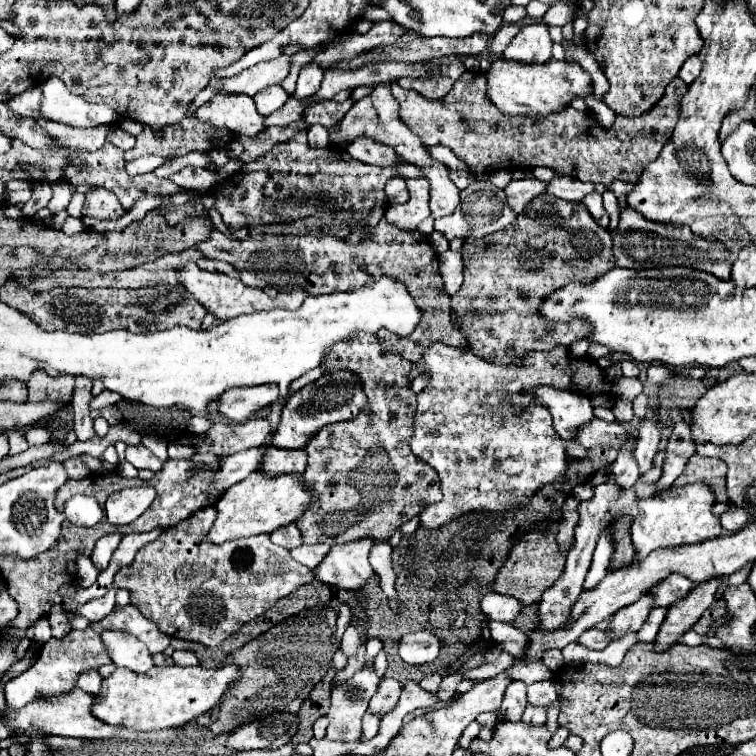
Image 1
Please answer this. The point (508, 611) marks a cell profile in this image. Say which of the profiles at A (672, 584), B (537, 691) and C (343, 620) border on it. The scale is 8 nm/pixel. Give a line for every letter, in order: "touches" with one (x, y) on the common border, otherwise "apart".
A: apart
B: apart
C: apart

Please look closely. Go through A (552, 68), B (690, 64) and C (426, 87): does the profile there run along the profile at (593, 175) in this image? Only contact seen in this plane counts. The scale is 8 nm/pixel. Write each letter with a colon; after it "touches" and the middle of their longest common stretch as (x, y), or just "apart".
A: touches (514, 115)
B: touches (683, 80)
C: touches (423, 95)

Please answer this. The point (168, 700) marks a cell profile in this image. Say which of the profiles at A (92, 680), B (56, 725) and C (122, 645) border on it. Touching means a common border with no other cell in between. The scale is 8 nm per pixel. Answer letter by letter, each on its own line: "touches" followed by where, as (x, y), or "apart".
A: touches (100, 688)
B: touches (99, 719)
C: touches (135, 672)

